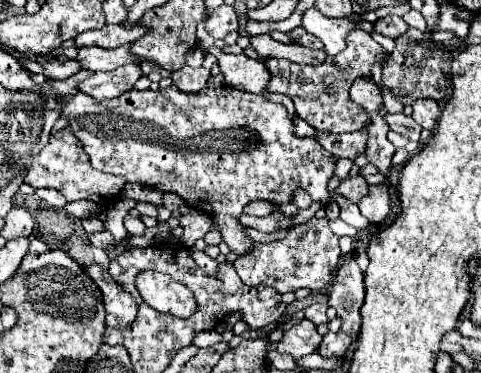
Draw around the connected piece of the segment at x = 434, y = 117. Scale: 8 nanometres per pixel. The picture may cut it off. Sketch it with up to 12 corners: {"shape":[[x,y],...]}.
{"shape":[[416,100],[412,118],[432,130],[440,108],[436,100]]}

